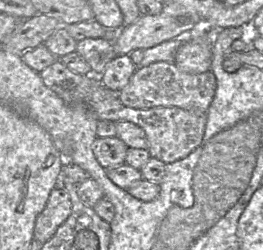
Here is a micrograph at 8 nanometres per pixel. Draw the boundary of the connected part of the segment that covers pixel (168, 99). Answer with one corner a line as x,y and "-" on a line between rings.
159,61
137,68
128,83
118,92
118,97
126,107
135,109
178,107
207,112
216,88
217,81
211,71
190,74
179,70
174,62

